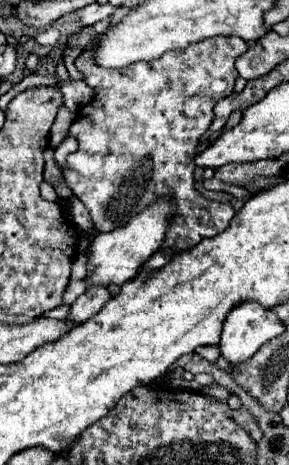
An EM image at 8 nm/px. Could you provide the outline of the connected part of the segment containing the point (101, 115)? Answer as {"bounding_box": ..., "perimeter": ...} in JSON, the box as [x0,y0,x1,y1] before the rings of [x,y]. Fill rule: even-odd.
{"bounding_box":[62,36,250,252],"perimeter":[[[216,36],[212,40],[191,44],[186,50],[167,51],[158,60],[134,62],[126,68],[116,70],[108,70],[94,64],[88,50],[84,50],[76,58],[76,68],[84,72],[86,84],[96,90],[96,98],[78,110],[76,120],[68,130],[68,134],[78,140],[78,150],[66,158],[62,174],[72,194],[90,212],[92,218],[90,236],[124,226],[132,216],[140,214],[144,208],[166,196],[170,196],[176,202],[176,212],[162,242],[162,250],[164,248],[172,248],[174,252],[188,250],[200,240],[220,234],[230,224],[234,216],[234,208],[230,206],[230,202],[226,204],[224,200],[208,200],[196,190],[192,178],[194,174],[192,160],[196,156],[196,148],[202,134],[212,124],[214,104],[220,98],[230,96],[234,90],[234,82],[238,78],[234,60],[248,48],[250,44],[246,44],[238,36],[220,36],[220,38]]]}

